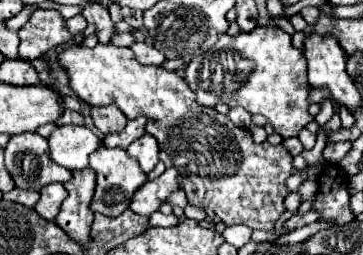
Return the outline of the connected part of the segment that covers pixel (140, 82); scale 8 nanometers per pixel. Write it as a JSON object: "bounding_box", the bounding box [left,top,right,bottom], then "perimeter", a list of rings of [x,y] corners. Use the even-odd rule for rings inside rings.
{"bounding_box":[59,44,295,230],"perimeter":[[[97,44],[95,48],[71,46],[59,56],[59,62],[69,74],[73,92],[81,100],[85,100],[89,106],[115,104],[129,120],[137,116],[147,118],[145,130],[157,138],[159,148],[161,148],[161,162],[167,168],[173,166],[179,170],[179,176],[181,176],[179,186],[181,190],[185,190],[191,206],[197,206],[197,208],[207,210],[209,214],[215,214],[225,226],[245,224],[249,228],[259,228],[259,230],[271,230],[275,222],[279,220],[279,216],[285,212],[283,200],[289,194],[285,180],[295,170],[293,156],[287,152],[287,148],[283,144],[271,146],[269,142],[255,144],[249,130],[235,126],[227,116],[215,112],[213,108],[197,104],[195,92],[175,72],[141,64],[135,58],[131,48],[103,46],[103,44]]]}

